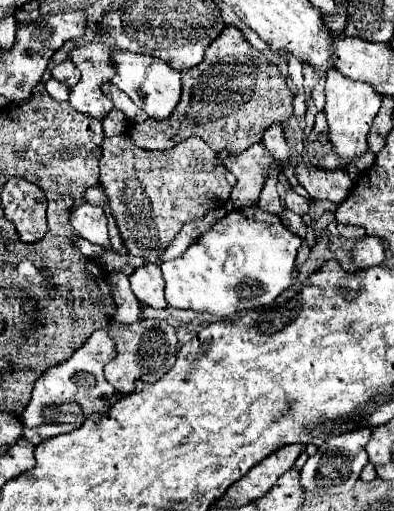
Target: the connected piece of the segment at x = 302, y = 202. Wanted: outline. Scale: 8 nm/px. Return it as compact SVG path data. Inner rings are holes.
M287 191L285 205L287 205L287 209L291 209L293 213L299 213L299 215L305 215L309 211L309 199L295 191Z

